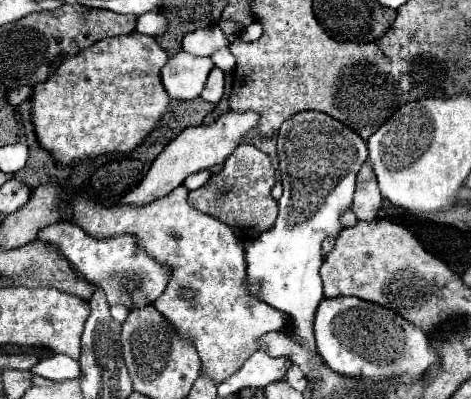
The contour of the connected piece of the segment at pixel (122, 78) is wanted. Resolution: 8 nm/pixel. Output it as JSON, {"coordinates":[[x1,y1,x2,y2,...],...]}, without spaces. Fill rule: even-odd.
{"coordinates":[[128,33,128,35,118,35,118,37,112,37,112,39,104,39,84,51,80,51,78,55,74,57,68,57,56,71,56,75,52,75,46,83,40,83,36,85,34,89,34,95,32,95,32,117,34,117,34,125,36,125,36,135,38,135,38,141,42,143,42,147,46,147,56,161,62,161,62,163,76,163,84,157,94,157,94,155,102,155,102,153,110,153,110,151,132,151,136,145,140,145,140,141,158,125,162,113,166,111,168,103,170,103,170,97,166,93,166,89,162,87,162,81,160,81,160,67,168,61,168,53,158,47,156,39,150,37,150,35,142,35,142,33]]}

